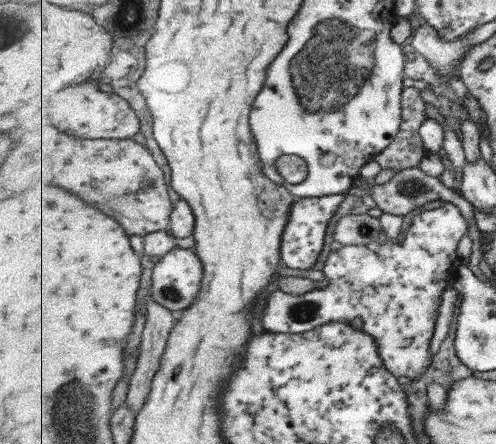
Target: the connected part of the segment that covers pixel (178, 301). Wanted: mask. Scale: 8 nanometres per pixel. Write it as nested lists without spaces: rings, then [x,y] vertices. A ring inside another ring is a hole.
[[[178,247],[160,257],[160,261],[152,270],[151,296],[169,310],[189,309],[198,300],[204,285],[205,268],[199,259],[195,250]]]

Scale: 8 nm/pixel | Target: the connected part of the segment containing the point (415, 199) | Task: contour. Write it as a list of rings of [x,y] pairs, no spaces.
[[[419,167],[406,168],[405,170],[398,171],[394,177],[383,185],[376,185],[371,183],[364,183],[363,178],[359,175],[356,178],[355,185],[352,186],[353,190],[356,188],[368,188],[370,196],[374,199],[377,207],[383,212],[388,214],[395,214],[395,216],[407,216],[413,212],[415,208],[422,207],[428,202],[439,200],[443,202],[455,203],[455,206],[461,210],[461,214],[465,216],[467,224],[475,224],[475,212],[473,212],[473,203],[467,201],[463,195],[457,195],[454,189],[449,188],[443,183],[441,177],[429,176],[425,174]]]

